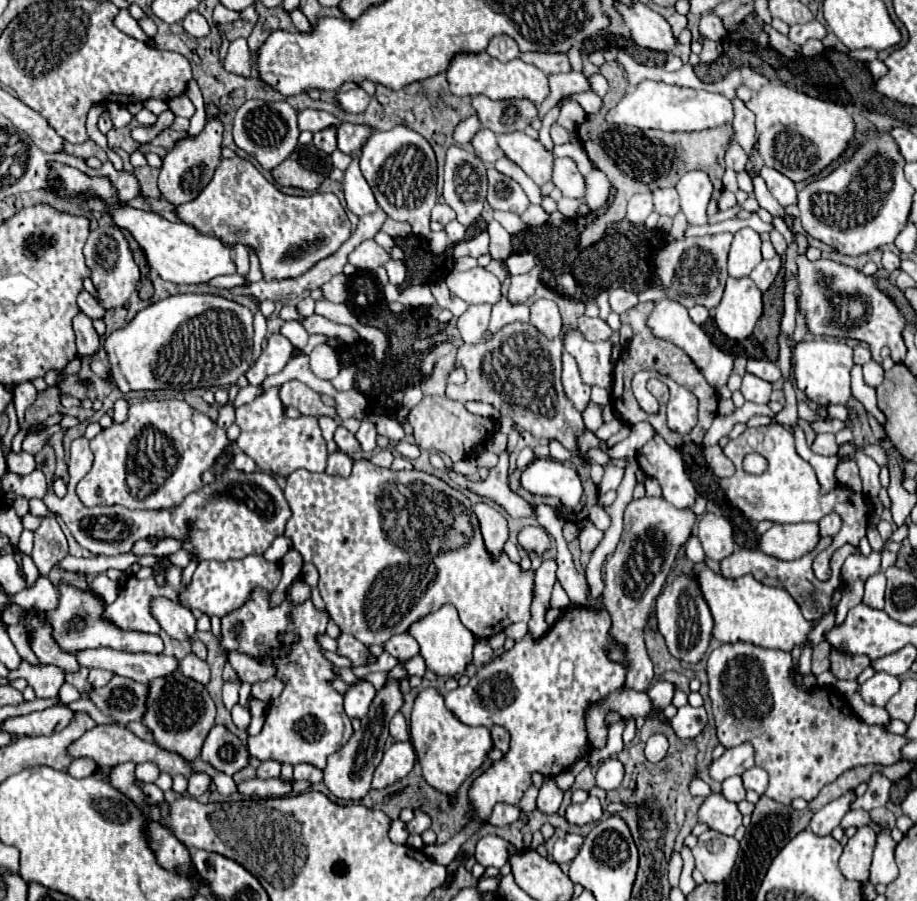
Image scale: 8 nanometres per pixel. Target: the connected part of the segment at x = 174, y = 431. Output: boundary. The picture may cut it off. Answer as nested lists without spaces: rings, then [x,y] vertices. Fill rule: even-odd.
[[[143,401],[129,409],[129,419],[121,425],[111,425],[91,439],[91,451],[95,455],[93,469],[79,481],[77,495],[83,505],[123,505],[127,509],[169,509],[183,501],[191,491],[197,491],[201,483],[201,473],[207,471],[223,449],[231,441],[225,429],[213,423],[207,415],[195,411],[185,401]]]

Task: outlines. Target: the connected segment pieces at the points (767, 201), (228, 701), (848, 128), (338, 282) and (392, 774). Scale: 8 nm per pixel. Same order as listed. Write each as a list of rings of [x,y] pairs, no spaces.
[[[749,173],[751,175],[751,179],[753,179],[753,185],[755,185],[755,197],[757,197],[757,201],[759,201],[759,205],[763,207],[763,209],[767,209],[771,215],[785,215],[785,209],[773,199],[773,195],[767,191],[767,185],[765,185],[765,181],[763,181],[763,177],[759,175],[759,173]]]
[[[223,683],[223,703],[225,703],[227,711],[231,711],[231,707],[235,707],[235,703],[239,701],[237,691],[239,691],[239,685],[235,685],[235,683]]]
[[[763,85],[747,103],[747,107],[757,117],[757,145],[753,159],[747,163],[747,171],[751,169],[753,161],[755,171],[769,165],[795,183],[807,181],[837,161],[855,141],[855,121],[843,105],[813,99],[785,85]]]
[[[341,273],[341,275],[335,275],[329,283],[325,283],[323,287],[323,295],[327,301],[333,301],[333,303],[347,303],[349,301],[349,291],[347,291],[347,277]]]
[[[411,741],[393,743],[385,751],[379,767],[375,769],[371,787],[381,789],[381,787],[387,787],[387,785],[403,779],[413,769],[415,761],[417,761],[417,755],[415,755],[415,747],[413,747]]]

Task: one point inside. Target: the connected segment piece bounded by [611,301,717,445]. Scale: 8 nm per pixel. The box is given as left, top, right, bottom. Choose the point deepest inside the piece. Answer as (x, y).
(645, 351)

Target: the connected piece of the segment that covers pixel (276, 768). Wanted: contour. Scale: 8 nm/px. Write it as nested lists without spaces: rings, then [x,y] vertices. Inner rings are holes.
[[[273,759],[259,763],[257,767],[257,777],[259,779],[269,779],[269,777],[277,777],[281,773],[281,763],[275,763]]]

